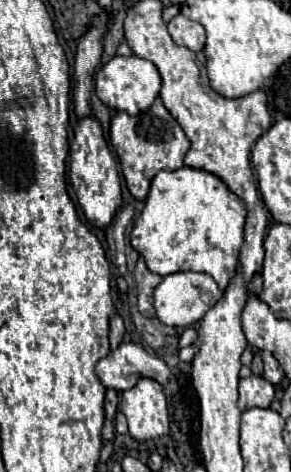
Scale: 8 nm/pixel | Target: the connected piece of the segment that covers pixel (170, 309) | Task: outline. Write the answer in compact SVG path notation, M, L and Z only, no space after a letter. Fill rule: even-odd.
M175 272L163 278L163 282L155 288L153 304L157 310L157 318L167 326L187 328L197 324L211 306L215 306L223 296L223 290L217 286L217 282L209 274L201 272Z

